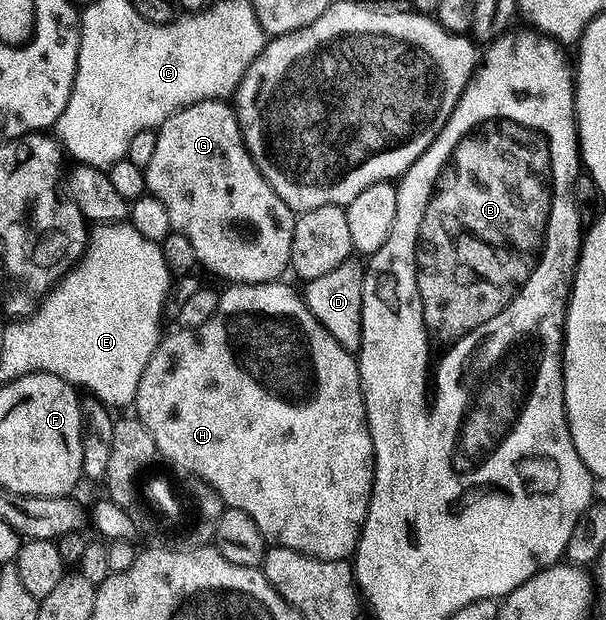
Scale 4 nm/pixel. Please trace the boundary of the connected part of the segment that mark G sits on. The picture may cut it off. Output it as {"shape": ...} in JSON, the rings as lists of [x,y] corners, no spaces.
{"shape":[[[218,98],[202,100],[167,118],[156,130],[154,157],[145,169],[144,179],[148,185],[147,193],[166,208],[173,231],[190,240],[197,263],[210,273],[225,278],[225,283],[274,282],[283,275],[280,274],[283,270],[289,269],[297,215],[282,201],[278,192],[270,188],[254,164],[250,152],[244,147],[236,111],[227,101]]]}

